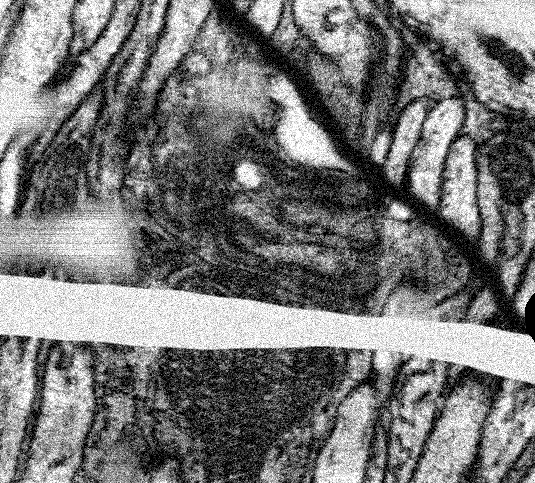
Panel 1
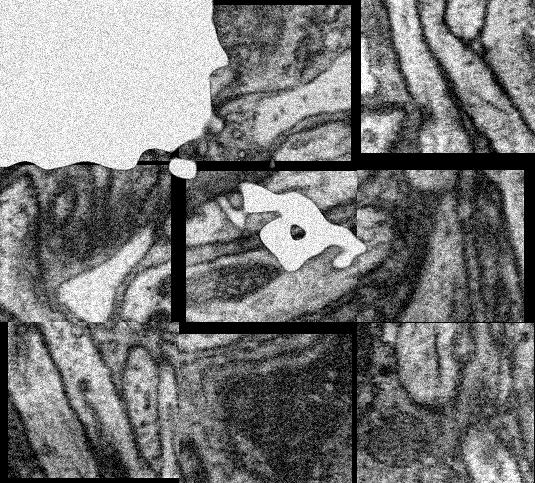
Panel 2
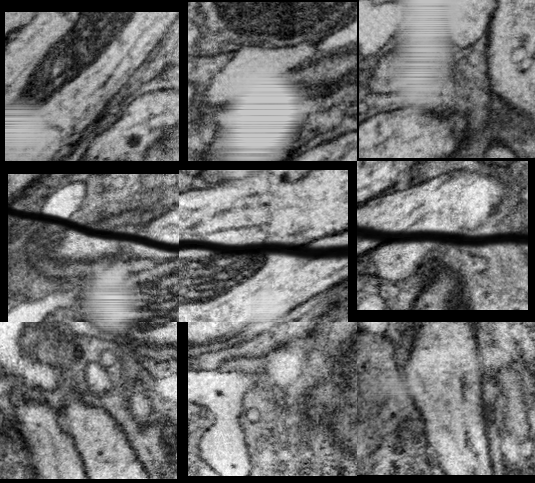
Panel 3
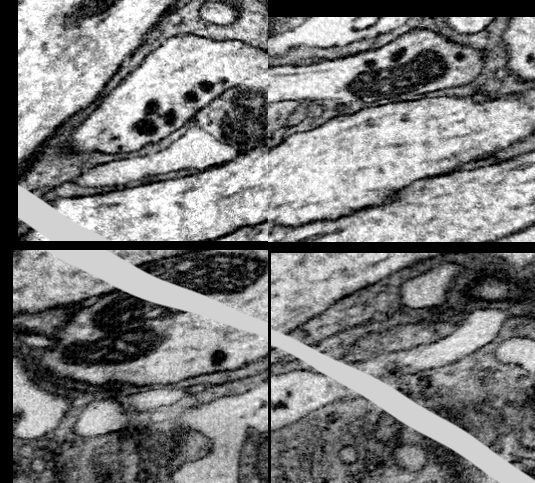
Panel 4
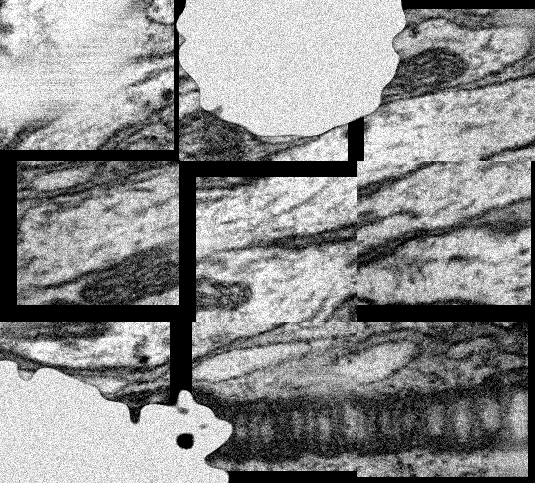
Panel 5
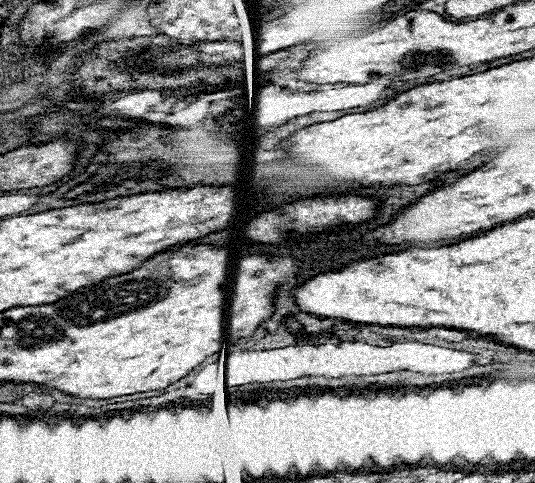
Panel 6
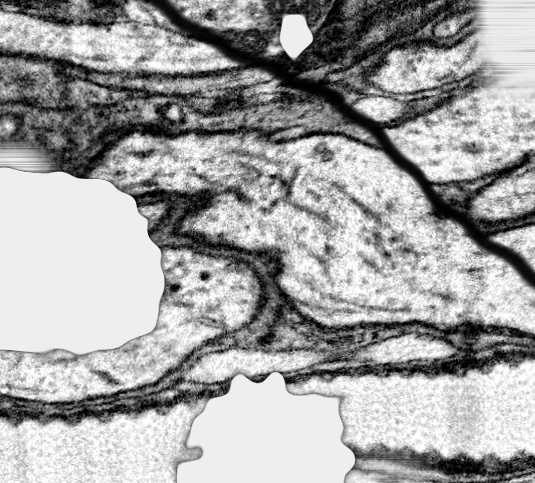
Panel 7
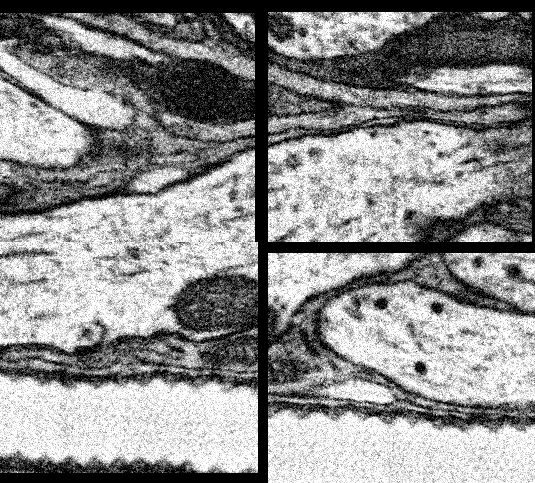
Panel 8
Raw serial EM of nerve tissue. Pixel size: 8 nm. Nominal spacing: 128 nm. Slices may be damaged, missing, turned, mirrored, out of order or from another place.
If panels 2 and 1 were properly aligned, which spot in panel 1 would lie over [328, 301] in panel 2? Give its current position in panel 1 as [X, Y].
[224, 262]

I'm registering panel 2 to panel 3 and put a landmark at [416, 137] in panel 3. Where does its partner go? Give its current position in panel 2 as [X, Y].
[419, 113]

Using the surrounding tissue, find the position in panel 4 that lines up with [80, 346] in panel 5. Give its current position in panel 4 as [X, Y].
[96, 373]

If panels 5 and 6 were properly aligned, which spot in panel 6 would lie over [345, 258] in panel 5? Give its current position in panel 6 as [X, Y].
[314, 242]

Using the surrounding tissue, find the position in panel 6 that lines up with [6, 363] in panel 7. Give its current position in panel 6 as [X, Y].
[10, 361]

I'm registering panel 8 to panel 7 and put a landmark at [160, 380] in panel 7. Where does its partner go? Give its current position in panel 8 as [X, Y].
[388, 395]

